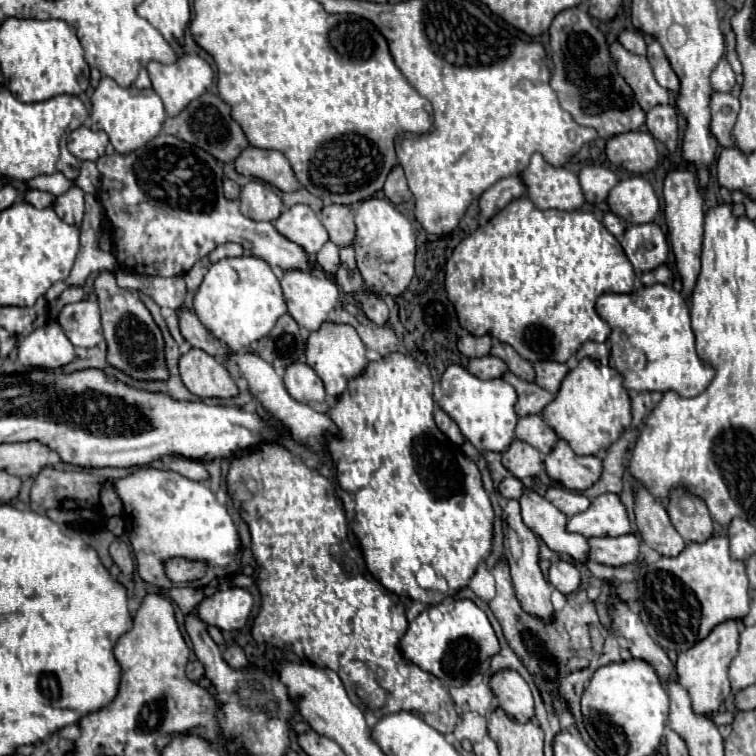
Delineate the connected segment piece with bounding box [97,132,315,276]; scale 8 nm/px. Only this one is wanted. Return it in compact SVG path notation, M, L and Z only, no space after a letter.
M161 132L151 142L141 146L137 152L99 158L97 168L101 172L99 200L115 230L117 262L121 266L129 266L123 270L131 274L183 276L199 258L205 258L211 250L225 242L241 244L253 256L265 260L271 268L279 268L283 272L311 272L315 266L309 254L299 244L281 236L271 222L255 222L239 212L239 200L225 200L221 164L215 158L211 158L211 154L207 154L205 150L199 150L197 146L183 142L177 136Z

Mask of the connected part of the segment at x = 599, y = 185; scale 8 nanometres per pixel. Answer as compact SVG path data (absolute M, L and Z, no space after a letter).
M583 166L579 170L579 184L585 196L585 202L589 204L597 204L603 202L607 198L607 194L611 192L611 188L617 184L617 176L615 172L611 172L605 166Z

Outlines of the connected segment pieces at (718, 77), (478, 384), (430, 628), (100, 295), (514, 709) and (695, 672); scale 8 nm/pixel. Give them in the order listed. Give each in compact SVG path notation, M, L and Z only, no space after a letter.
M721 58L719 64L715 66L715 70L711 74L711 84L717 92L731 92L731 88L735 86L735 74L725 58Z
M449 366L441 378L443 398L439 406L459 424L463 436L481 452L505 452L515 440L517 392L501 378L479 380L463 366Z
M445 600L430 609L430 615L432 611L440 613L441 620L431 622L428 609L421 612L401 640L403 656L421 670L437 676L445 686L463 686L473 674L489 668L489 660L499 652L499 640L487 614L471 600Z
M107 270L99 272L93 288L101 308L103 336L107 340L107 364L141 382L167 380L169 372L165 364L165 342L159 326L153 322L145 304L135 298L127 288L117 286L115 274Z
M501 670L493 674L489 684L495 696L499 698L501 708L511 718L525 724L535 716L535 706L533 706L529 684L515 670Z
M729 620L729 622L715 626L705 640L697 642L693 648L679 654L679 658L675 662L677 682L691 696L691 706L693 706L695 714L707 714L707 716L715 714L721 708L721 704L731 696L727 670L729 670L731 658L737 654L737 644L739 644L737 622Z

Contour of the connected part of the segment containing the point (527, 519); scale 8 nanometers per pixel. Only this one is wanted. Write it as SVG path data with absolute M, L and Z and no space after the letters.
M525 488L521 498L523 522L555 552L569 554L577 562L587 562L587 540L581 534L569 534L565 530L567 516L559 512L551 502L539 496L533 488Z

